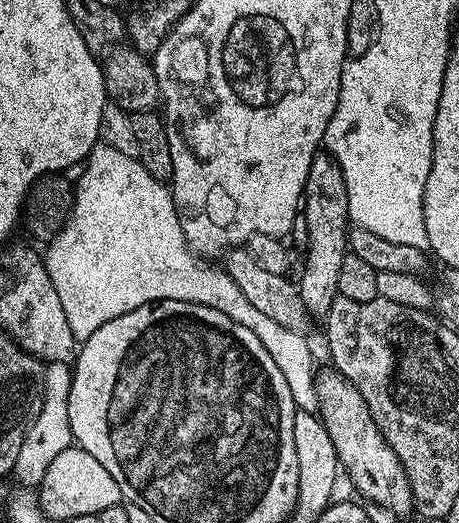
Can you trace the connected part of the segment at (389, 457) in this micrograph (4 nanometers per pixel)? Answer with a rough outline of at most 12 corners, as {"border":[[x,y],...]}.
{"border":[[322,379],[320,419],[374,503],[392,507],[405,470],[353,385]]}

